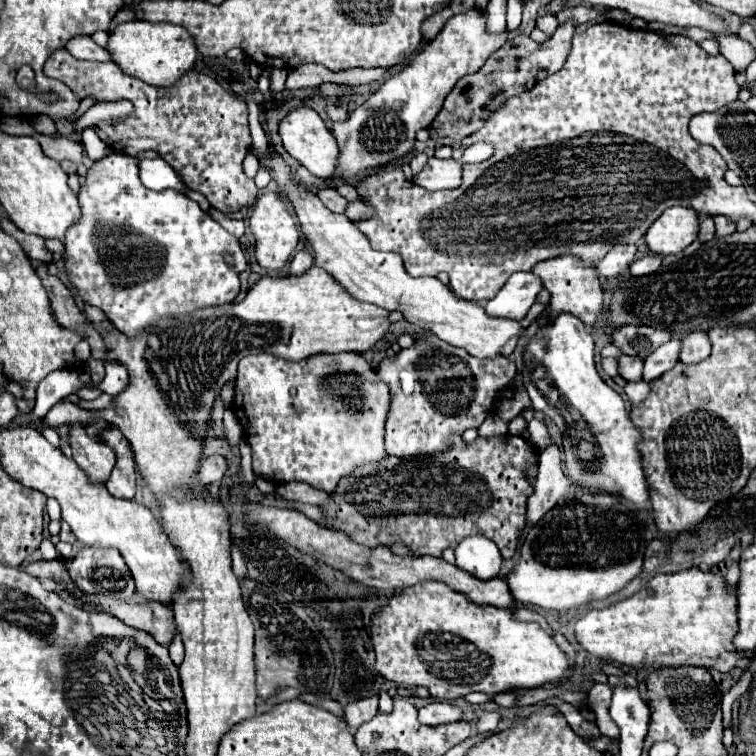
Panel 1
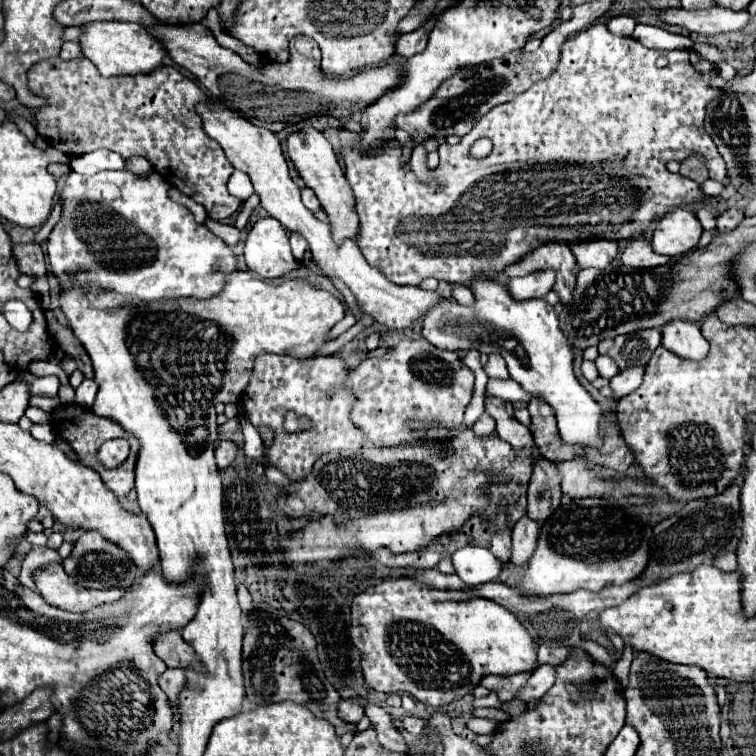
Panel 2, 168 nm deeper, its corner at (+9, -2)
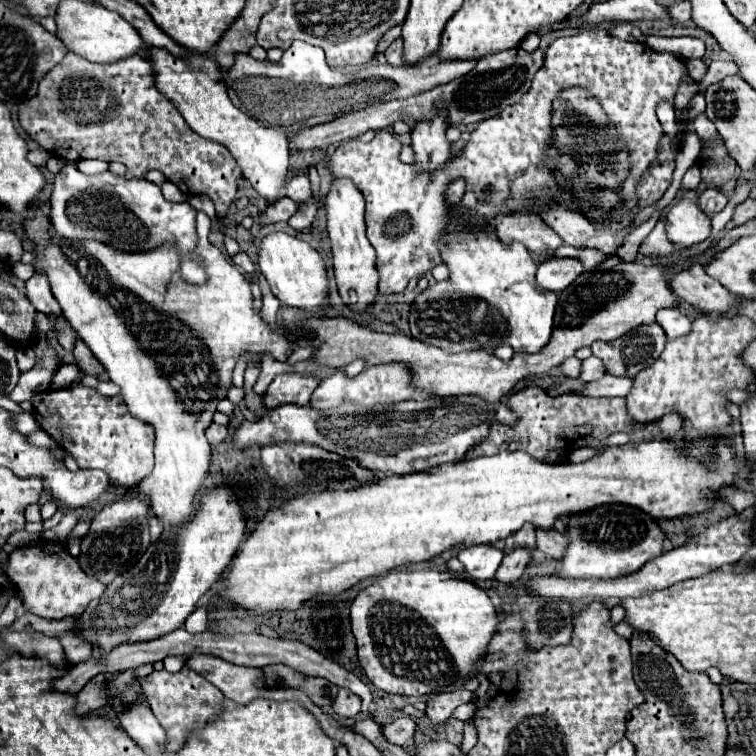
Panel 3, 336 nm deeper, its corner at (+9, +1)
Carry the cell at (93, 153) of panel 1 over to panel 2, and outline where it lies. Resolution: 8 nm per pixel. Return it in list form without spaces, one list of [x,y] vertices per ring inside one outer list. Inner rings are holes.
[[[94,150],[84,156],[72,156],[70,158],[70,168],[78,174],[92,176],[100,170],[124,170],[124,160],[116,152],[108,150]]]

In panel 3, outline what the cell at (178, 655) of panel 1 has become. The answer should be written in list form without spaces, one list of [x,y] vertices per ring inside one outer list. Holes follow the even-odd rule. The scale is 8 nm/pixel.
[[[166,669],[154,671],[146,679],[140,679],[140,683],[152,713],[168,735],[168,751],[180,751],[188,741],[188,735],[202,729],[208,723],[208,717],[216,715],[216,705],[224,701],[222,691],[192,669],[182,669],[178,673],[168,673]]]

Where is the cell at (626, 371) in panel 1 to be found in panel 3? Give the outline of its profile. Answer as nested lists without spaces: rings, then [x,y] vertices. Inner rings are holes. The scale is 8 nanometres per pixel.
[[[588,357],[582,361],[582,373],[580,373],[582,381],[596,381],[604,375],[606,375],[604,363],[598,357]]]

